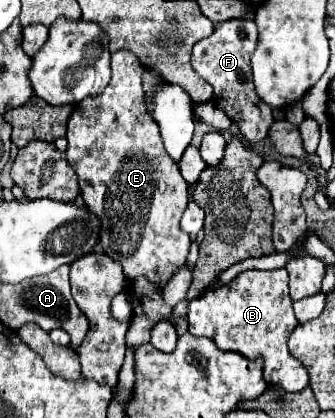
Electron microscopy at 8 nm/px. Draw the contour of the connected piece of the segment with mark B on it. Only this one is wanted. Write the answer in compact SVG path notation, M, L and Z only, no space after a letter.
M284 268L246 270L230 282L230 288L208 290L188 304L188 332L192 336L212 338L220 350L232 350L250 360L262 356L266 382L282 386L286 392L300 392L308 386L308 372L290 356L286 344L296 324Z

